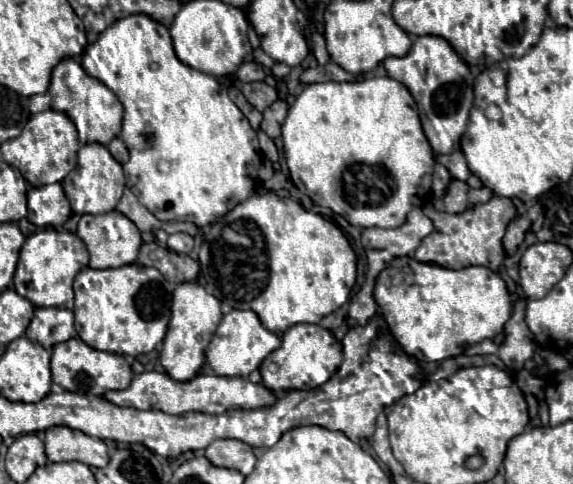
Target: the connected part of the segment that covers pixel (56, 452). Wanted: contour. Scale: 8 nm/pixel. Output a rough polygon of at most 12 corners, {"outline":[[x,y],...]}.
{"outline":[[70,427],[46,431],[48,461],[106,467],[102,439]]}

